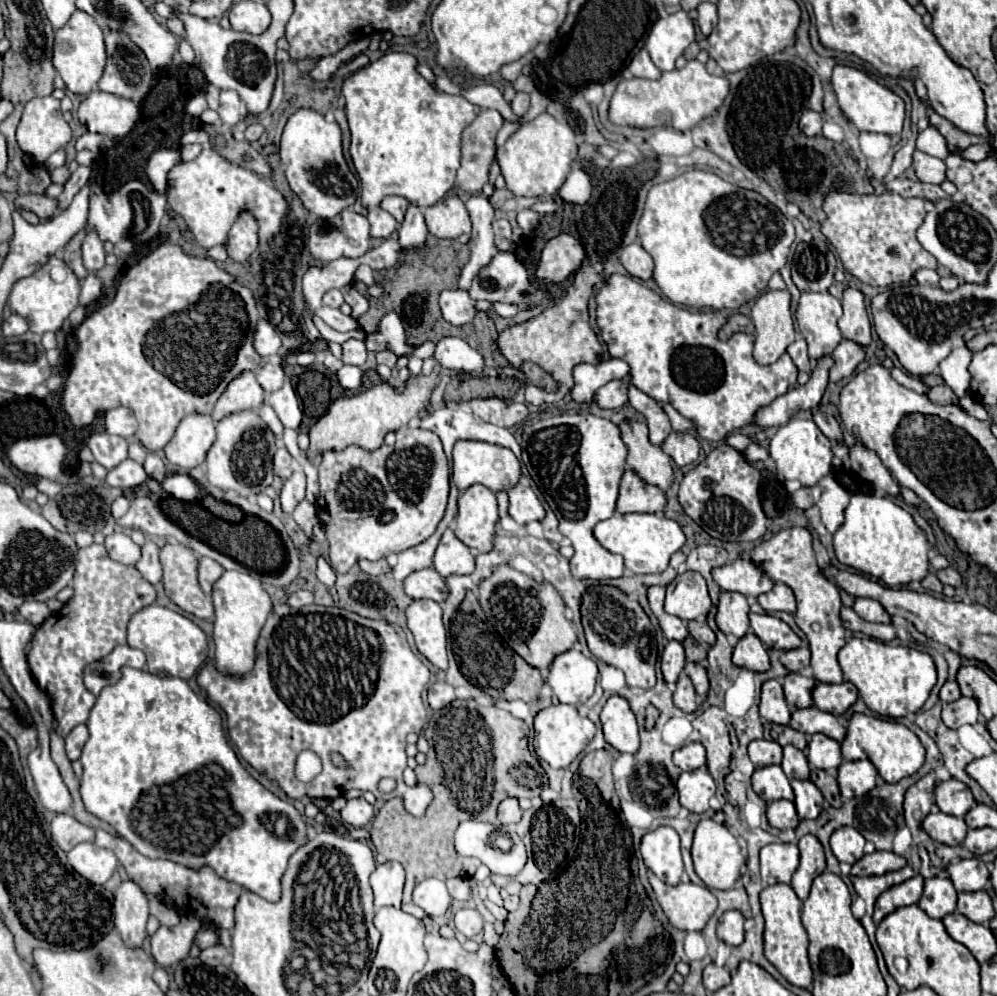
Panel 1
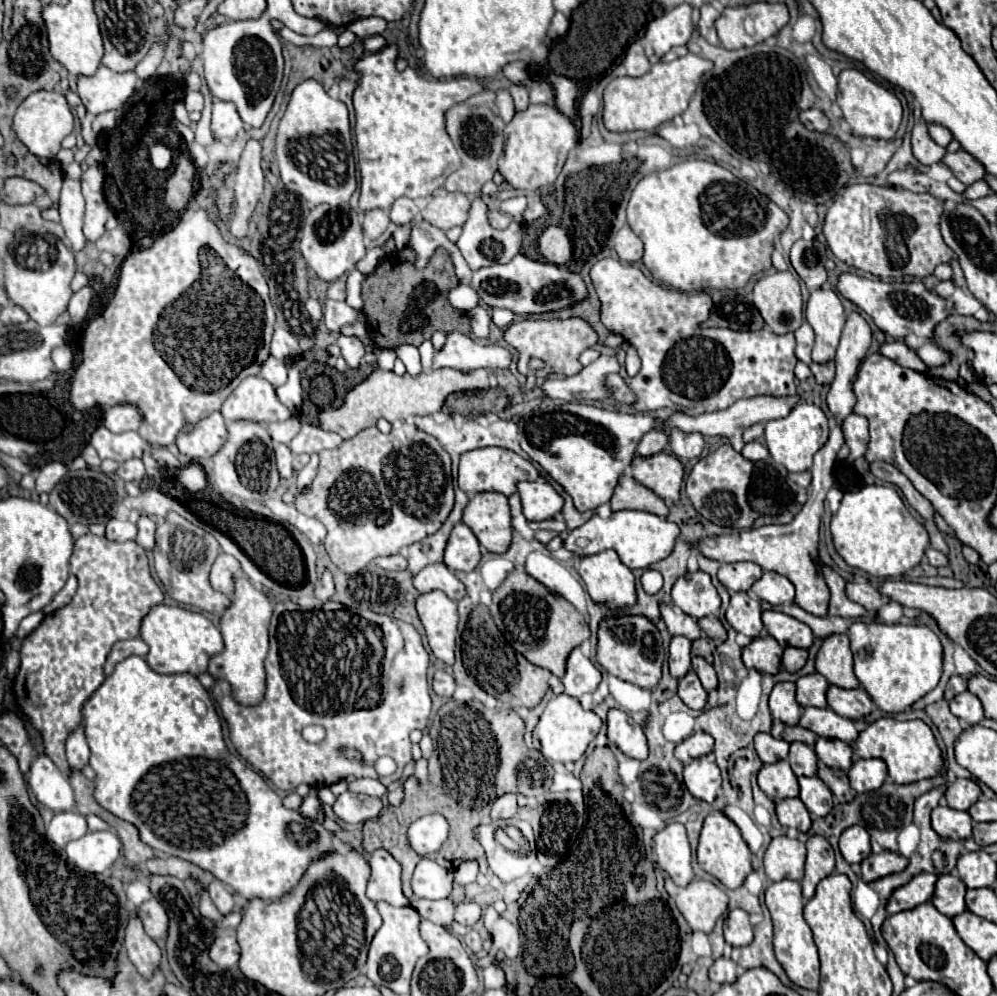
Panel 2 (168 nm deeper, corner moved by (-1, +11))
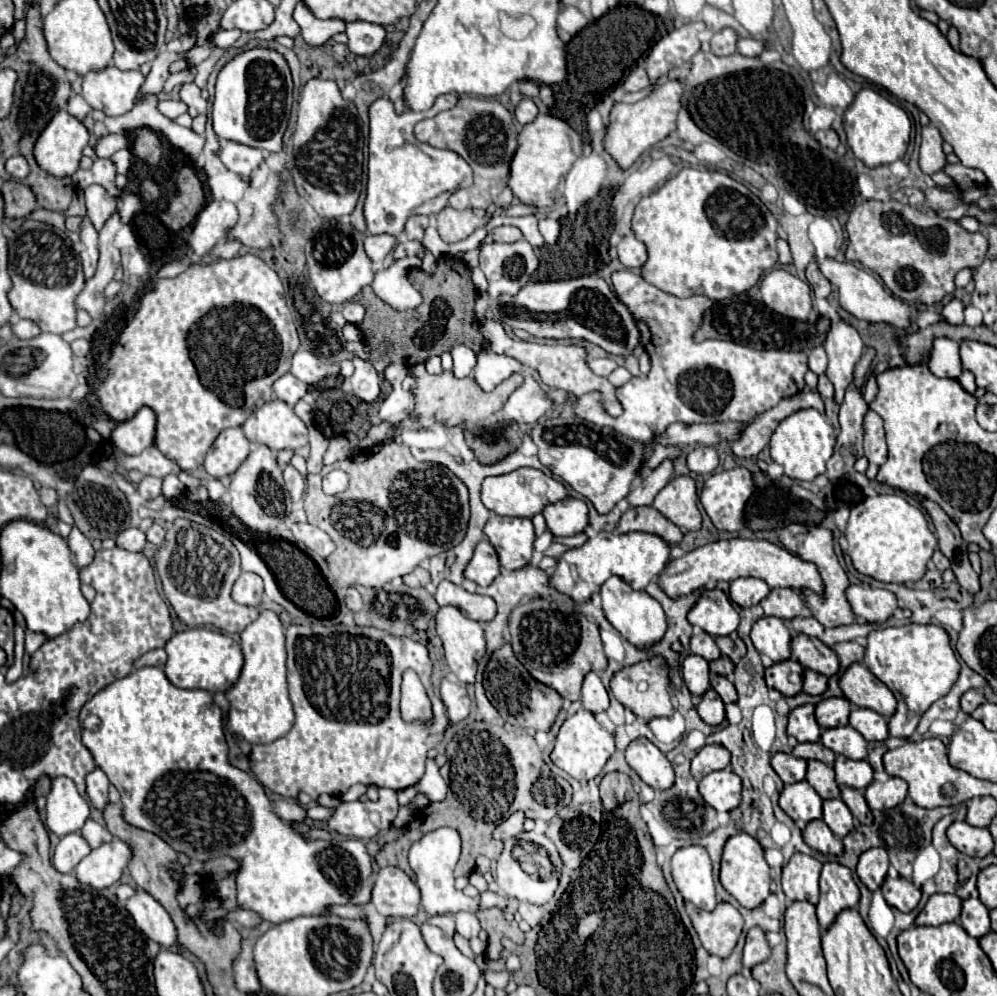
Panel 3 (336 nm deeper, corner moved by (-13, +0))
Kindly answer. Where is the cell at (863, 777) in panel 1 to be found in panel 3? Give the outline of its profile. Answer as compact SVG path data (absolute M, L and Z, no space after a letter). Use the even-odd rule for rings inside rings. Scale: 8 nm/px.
M887 778L885 782L873 780L865 790L865 800L873 810L889 810L901 804L907 796L907 782L901 778Z

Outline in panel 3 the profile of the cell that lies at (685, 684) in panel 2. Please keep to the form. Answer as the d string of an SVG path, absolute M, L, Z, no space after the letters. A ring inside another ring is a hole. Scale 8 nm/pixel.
M709 688L703 696L701 696L701 702L697 706L697 712L699 716L711 724L711 726L717 726L725 720L725 708L723 708L723 700L719 700L719 696L715 696L715 690Z

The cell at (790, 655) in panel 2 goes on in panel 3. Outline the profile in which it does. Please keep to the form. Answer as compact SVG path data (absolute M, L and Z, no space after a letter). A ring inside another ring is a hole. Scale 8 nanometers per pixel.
M807 668L805 676L803 676L803 692L807 692L807 694L821 694L825 688L827 688L827 678L819 676L819 672L811 672Z

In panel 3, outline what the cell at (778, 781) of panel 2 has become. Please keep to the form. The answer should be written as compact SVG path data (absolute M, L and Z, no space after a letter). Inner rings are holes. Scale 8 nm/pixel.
M807 780L789 784L779 794L779 806L799 824L821 818L821 796L809 786Z

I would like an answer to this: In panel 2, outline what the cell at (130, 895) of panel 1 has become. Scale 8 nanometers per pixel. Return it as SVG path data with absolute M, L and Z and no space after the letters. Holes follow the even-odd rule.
M133 917L127 925L125 933L125 949L129 955L129 961L135 965L137 973L143 979L151 979L161 963L161 949L159 945L145 933L143 923L139 917Z

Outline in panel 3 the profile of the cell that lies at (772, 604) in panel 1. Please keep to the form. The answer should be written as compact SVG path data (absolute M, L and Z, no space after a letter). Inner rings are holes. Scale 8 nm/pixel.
M773 588L769 596L761 600L761 606L765 610L765 616L777 618L795 618L805 610L803 598L791 588Z

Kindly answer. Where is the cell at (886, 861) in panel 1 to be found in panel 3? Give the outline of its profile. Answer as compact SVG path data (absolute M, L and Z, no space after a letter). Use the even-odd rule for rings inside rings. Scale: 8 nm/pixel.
M887 876L885 882L881 884L881 892L887 904L901 912L911 912L921 900L921 890L915 888L915 884L903 876L897 878Z

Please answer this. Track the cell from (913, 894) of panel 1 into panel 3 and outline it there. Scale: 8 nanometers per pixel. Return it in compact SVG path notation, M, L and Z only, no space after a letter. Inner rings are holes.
M935 894L929 896L925 908L915 918L915 924L939 926L945 922L955 922L961 914L961 900L955 894Z

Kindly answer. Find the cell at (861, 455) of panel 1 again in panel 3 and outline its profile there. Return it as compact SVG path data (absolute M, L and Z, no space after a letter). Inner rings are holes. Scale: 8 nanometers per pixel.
M921 498L921 506L929 512L935 534L939 538L939 550L951 560L951 570L957 576L957 582L967 590L967 592L977 592L979 590L979 576L973 572L969 558L967 558L967 542L961 538L959 528L955 522L943 512L939 504L935 504L929 498Z

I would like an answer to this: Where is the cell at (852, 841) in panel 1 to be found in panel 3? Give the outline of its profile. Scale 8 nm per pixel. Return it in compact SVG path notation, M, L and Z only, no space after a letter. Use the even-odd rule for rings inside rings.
M869 848L859 856L857 862L857 876L869 890L877 890L887 876L889 858L885 848Z

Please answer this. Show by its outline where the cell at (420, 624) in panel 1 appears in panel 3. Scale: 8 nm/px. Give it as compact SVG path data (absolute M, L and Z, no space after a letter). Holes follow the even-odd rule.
M443 606L437 612L437 634L441 636L451 672L459 682L473 684L477 662L485 654L481 624L463 616L455 606Z

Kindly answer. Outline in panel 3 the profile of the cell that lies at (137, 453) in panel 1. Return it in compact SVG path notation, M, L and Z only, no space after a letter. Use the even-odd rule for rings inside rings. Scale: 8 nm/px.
M167 476L163 480L163 496L165 498L175 498L185 490L185 484L177 476Z

